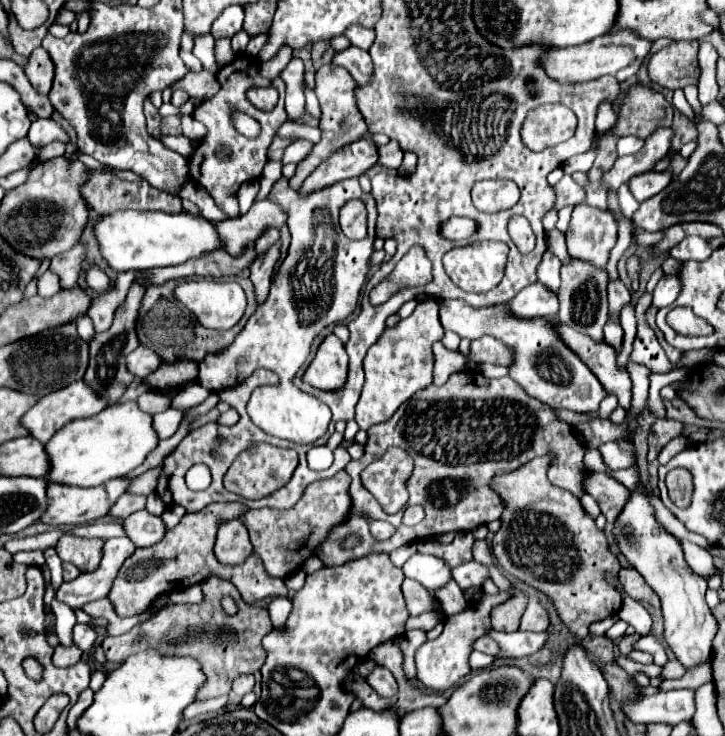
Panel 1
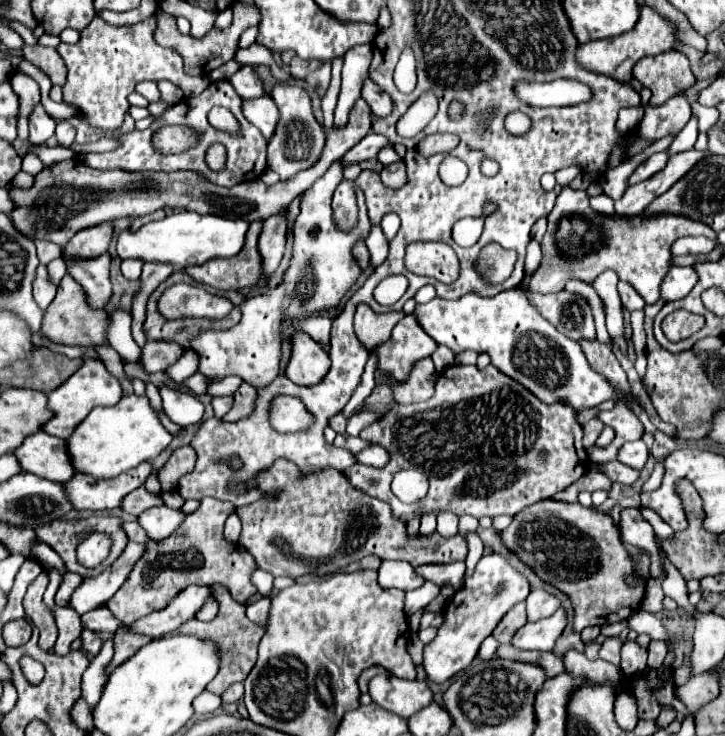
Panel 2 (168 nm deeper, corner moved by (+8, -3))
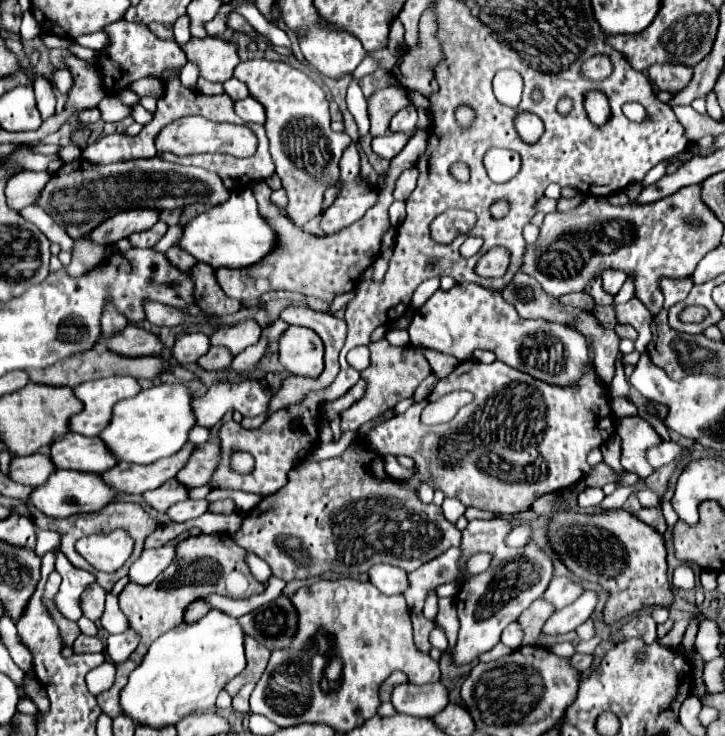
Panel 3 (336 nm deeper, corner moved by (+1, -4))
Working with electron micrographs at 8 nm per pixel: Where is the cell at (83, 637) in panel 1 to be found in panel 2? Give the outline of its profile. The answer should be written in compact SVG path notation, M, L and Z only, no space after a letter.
M85 629L85 631L81 633L81 639L83 639L83 649L85 649L91 657L99 655L101 645L103 645L101 635L97 635L97 633L93 633L93 631L87 631L87 629Z

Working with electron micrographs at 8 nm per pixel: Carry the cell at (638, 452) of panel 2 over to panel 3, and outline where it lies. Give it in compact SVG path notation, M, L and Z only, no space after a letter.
M662 442L662 444L656 444L654 448L650 448L650 452L646 452L646 460L652 468L660 468L676 458L682 456L682 450L676 442Z

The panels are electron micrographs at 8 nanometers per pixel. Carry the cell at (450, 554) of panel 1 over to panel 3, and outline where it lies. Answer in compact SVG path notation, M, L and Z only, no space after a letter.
M358 434L360 444L350 446L342 456L318 460L318 462L302 462L298 468L290 470L288 484L278 492L262 498L250 512L244 514L242 526L232 540L240 544L246 552L254 552L260 556L278 578L294 580L294 578L316 578L324 572L338 574L360 574L368 572L374 564L392 564L400 566L406 572L420 568L430 562L434 556L446 552L446 548L460 546L460 530L444 522L442 508L434 504L422 504L418 494L408 492L400 484L396 484L386 472L382 458L366 448L366 442Z

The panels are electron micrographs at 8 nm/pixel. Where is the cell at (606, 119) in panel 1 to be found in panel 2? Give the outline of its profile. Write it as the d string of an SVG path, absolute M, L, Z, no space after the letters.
M572 165L570 168L563 168L555 173L556 181L562 188L568 187L580 171L577 165Z

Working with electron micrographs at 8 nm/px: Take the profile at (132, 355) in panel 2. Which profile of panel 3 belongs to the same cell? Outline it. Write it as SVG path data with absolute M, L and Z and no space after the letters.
M244 380L240 384L216 384L204 396L192 396L192 412L198 426L212 428L228 410L238 410L242 416L258 416L268 402L270 394L256 380Z

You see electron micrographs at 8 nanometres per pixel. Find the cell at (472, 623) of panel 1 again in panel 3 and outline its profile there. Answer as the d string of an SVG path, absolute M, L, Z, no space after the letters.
M502 516L498 520L470 520L468 528L462 532L462 552L464 562L476 552L490 552L494 556L490 568L478 576L470 576L456 596L456 608L460 618L460 634L456 646L450 650L452 662L456 666L470 664L480 654L492 650L500 642L502 630L514 622L524 608L528 608L536 598L544 594L548 582L552 580L550 558L528 544L524 548L508 548L504 536L512 530L512 518Z

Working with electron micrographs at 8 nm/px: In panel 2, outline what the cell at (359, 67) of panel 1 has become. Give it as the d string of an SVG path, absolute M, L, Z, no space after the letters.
M367 79L367 83L363 83L361 95L363 95L363 99L367 99L373 115L379 115L379 117L391 115L391 111L393 111L391 97L377 83L373 83L371 79Z

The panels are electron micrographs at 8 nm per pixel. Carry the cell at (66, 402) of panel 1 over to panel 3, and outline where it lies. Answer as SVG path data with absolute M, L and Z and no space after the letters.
M110 376L78 384L74 394L84 404L84 410L70 418L70 432L82 436L98 436L110 422L112 406L124 398L136 396L138 392L140 384L132 376Z

